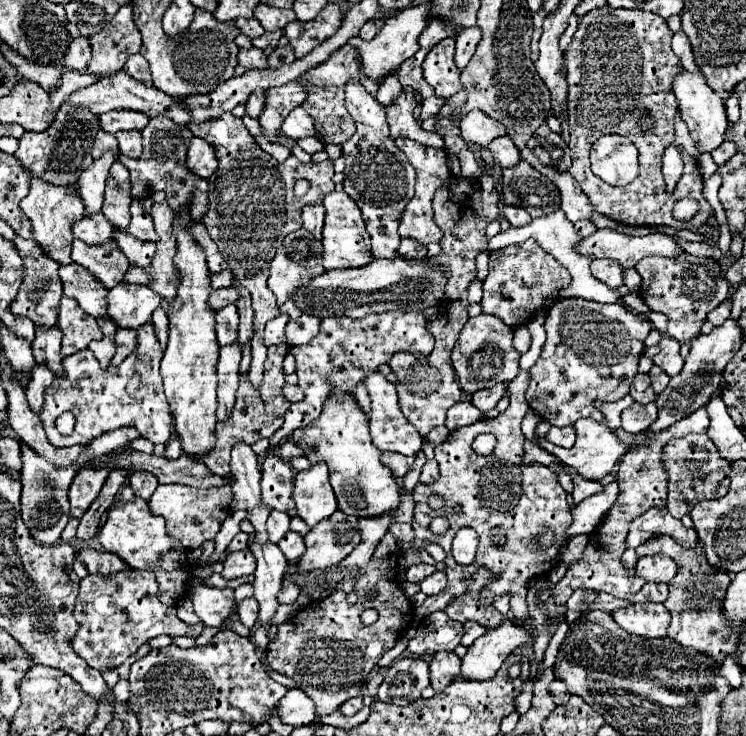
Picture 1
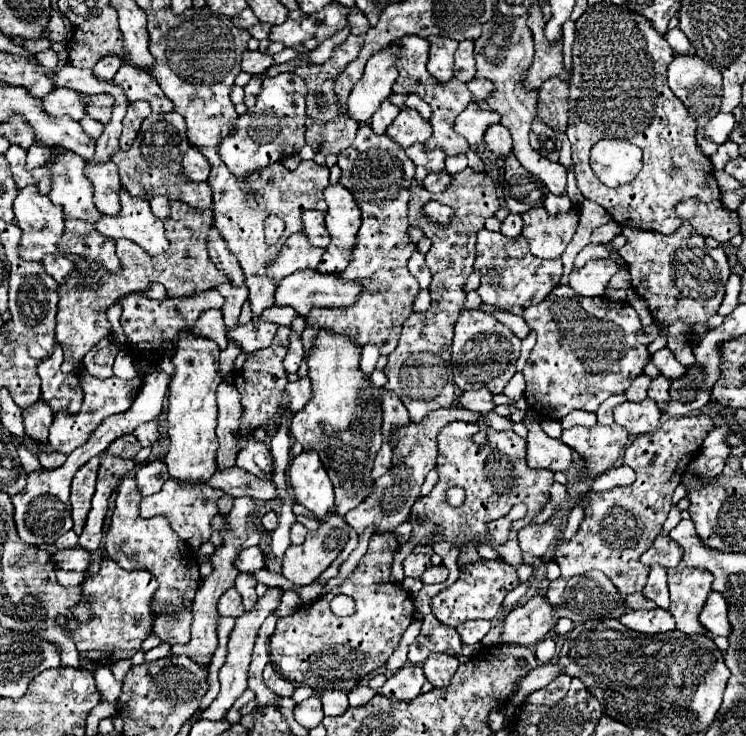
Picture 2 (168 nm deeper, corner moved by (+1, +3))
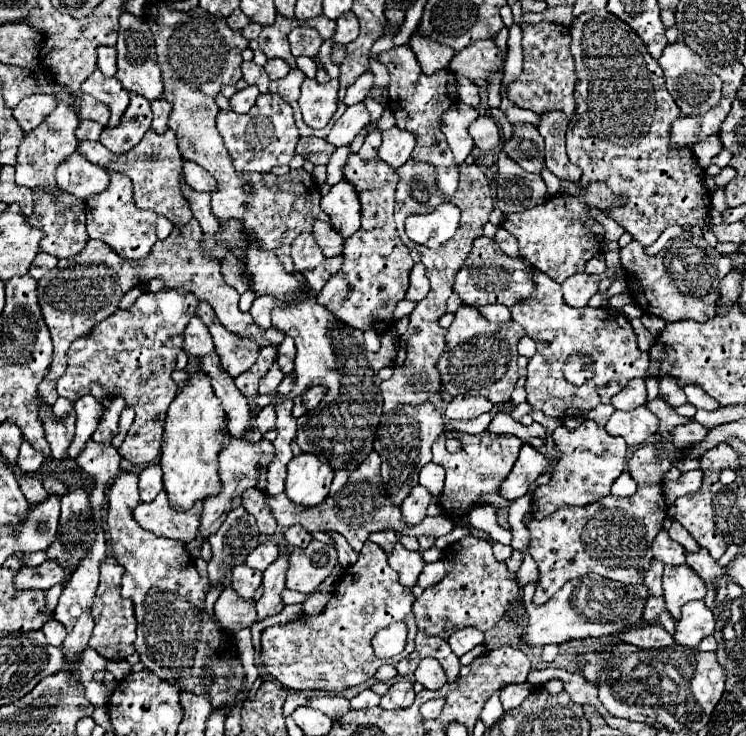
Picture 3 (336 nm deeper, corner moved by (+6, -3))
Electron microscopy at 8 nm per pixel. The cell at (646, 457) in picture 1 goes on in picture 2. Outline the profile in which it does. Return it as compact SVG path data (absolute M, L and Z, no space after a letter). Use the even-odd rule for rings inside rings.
M704 413L670 417L656 433L636 437L636 441L626 449L624 463L636 471L636 481L630 487L616 487L578 497L578 503L586 501L584 519L572 539L556 541L554 561L562 575L548 587L546 597L550 603L560 603L560 595L570 577L584 575L590 569L600 569L624 595L642 591L650 567L640 563L640 555L650 549L650 543L654 543L656 535L662 531L662 523L670 511L672 493L682 481L690 459L698 455L700 445L712 427L712 417Z

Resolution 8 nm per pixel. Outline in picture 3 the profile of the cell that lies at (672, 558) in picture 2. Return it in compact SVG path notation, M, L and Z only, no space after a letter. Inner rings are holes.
M661 531L653 545L651 545L651 551L653 551L653 559L655 561L661 561L665 565L683 565L685 563L685 549L683 545L679 545L677 541L673 541L667 531Z

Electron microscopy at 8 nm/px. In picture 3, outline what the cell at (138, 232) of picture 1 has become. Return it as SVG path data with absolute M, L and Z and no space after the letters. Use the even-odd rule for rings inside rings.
M119 173L109 175L111 175L109 189L87 199L87 235L89 239L99 239L107 243L117 255L139 261L141 257L147 257L151 253L151 247L157 241L155 235L157 215L153 211L145 211L135 205L129 177Z

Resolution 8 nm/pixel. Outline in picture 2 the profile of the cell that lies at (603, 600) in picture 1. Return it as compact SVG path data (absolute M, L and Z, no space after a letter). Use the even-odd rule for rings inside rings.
M642 593L628 595L626 607L630 607L630 609L656 609L656 605L650 599L646 599Z

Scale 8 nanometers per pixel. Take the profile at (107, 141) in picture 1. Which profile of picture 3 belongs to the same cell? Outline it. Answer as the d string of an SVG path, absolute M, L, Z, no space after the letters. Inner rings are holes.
M81 121L77 127L77 139L91 139L97 141L103 131L103 125L97 125L95 121Z

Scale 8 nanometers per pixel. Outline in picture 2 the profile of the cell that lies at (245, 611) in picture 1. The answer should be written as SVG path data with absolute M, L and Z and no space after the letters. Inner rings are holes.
M240 573L238 579L236 579L236 589L238 593L242 595L242 601L244 601L244 607L246 611L250 611L258 599L256 595L256 579L252 573Z

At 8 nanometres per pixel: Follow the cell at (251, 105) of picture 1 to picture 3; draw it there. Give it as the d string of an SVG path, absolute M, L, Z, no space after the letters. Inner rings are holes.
M247 85L245 89L237 91L237 93L229 99L229 103L231 103L233 111L237 111L237 113L247 113L247 111L255 105L257 95L259 95L257 85Z

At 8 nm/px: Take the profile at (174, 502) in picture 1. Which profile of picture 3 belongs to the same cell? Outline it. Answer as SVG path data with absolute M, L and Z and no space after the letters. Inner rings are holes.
M161 491L157 499L139 503L137 511L133 511L133 517L137 515L137 523L159 537L189 543L195 539L201 527L201 509L203 501L197 501L189 511L175 511L167 501L167 493Z

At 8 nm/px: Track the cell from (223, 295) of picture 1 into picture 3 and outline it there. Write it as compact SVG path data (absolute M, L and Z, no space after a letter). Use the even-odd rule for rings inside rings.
M161 289L157 293L143 293L131 309L127 311L117 311L105 321L101 321L89 337L77 339L67 353L67 371L65 375L57 381L57 393L59 397L65 397L69 401L77 401L79 397L89 393L91 381L99 381L109 395L125 395L125 401L135 409L135 421L119 447L119 455L133 465L145 465L151 463L159 455L159 445L161 445L161 435L163 435L163 425L165 425L165 413L171 401L175 399L179 387L171 379L171 373L175 369L175 357L183 349L183 331L185 325L191 321L191 317L197 313L197 297L185 289Z

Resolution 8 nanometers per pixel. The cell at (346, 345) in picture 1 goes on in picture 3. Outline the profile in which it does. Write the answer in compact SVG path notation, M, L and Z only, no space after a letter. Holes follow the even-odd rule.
M359 153L349 155L343 173L345 181L349 181L359 195L361 229L345 241L343 267L325 283L325 287L317 295L317 303L325 305L341 323L351 325L353 329L375 331L377 335L383 335L395 325L393 311L407 293L409 273L413 267L409 247L403 245L403 241L399 239L393 221L395 189L399 175L391 165L385 165L381 159L361 161Z

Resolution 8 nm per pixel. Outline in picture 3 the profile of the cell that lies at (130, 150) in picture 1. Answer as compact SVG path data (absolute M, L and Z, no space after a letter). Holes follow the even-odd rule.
M133 93L130 97L129 107L121 117L121 123L113 129L105 129L101 133L101 143L109 147L113 153L125 153L133 149L145 131L151 127L151 107L149 101L141 95Z

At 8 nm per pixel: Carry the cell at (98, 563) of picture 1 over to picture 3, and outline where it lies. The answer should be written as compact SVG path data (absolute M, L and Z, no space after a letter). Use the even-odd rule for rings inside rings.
M47 559L45 563L37 565L37 567L21 567L19 575L15 577L15 585L19 589L43 589L47 591L49 587L67 581L71 573L53 559Z

